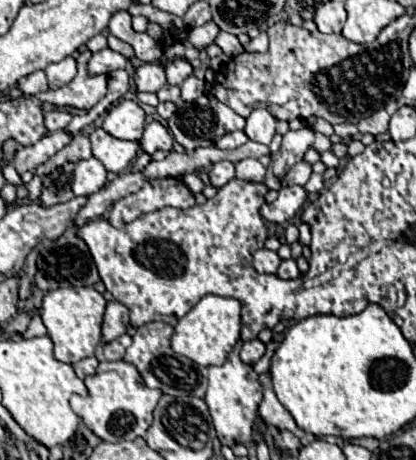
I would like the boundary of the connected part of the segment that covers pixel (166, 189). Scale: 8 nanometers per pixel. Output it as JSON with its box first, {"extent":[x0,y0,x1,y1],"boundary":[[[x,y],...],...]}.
{"extent":[108,179,196,228],"boundary":[[[154,179],[142,187],[142,191],[128,195],[113,204],[108,221],[116,228],[120,224],[132,223],[136,217],[164,207],[188,209],[194,207],[196,199],[192,191],[180,183],[180,179]]]}

